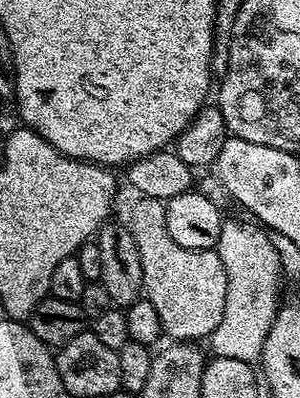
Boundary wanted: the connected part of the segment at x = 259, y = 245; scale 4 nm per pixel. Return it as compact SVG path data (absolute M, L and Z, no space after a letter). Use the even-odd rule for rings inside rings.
M225 218L220 225L220 239L216 242L214 250L220 255L222 265L226 269L226 307L222 319L212 330L210 344L217 356L221 359L246 361L255 364L259 360L268 330L278 310L280 295L280 255L272 244L273 236L263 226L255 222L243 223L240 219Z

